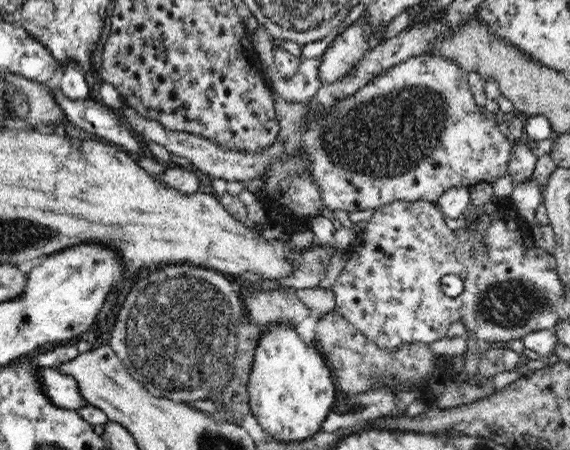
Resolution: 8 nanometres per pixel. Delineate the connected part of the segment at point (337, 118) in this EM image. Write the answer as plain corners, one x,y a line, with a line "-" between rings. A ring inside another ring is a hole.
422,53
421,55
411,57
403,63
390,67
385,70
384,73
377,76
376,79
369,82
367,86
359,90
352,98
344,100
337,106
336,110
333,110
331,114
318,122
315,126
307,126
303,124
303,117
307,117
307,103
292,103
282,99
277,92
273,91
273,96
278,100
278,115
280,115
280,121
282,125
282,132
277,141
268,147
267,150
261,151
261,153
253,153
253,155
247,153
236,153
235,151
229,151
225,149
221,144
213,142
212,140
205,139
203,137
192,135
186,132
169,131
163,124
157,122
157,119
149,119
148,117
141,116
133,108
127,104
123,104
121,109
116,112
127,124
132,128
132,132
137,137
141,135
143,140
153,142
159,145
163,145
169,153
175,153
179,157
186,158
193,164
194,169
202,171
204,174
210,175
214,178
215,183
223,183
224,181
245,181
245,179
257,179
263,177
265,172
270,169
270,166
274,162
279,162
280,158
283,158
286,152
294,152
299,148
303,148
305,152
309,152
312,156
312,163
308,164
309,172
311,176
319,182
320,187
323,187
323,200
324,207
332,209
333,211
365,211
365,209
377,209
381,206
398,201
417,201
417,200
432,200
437,202
439,197
451,188
468,188
479,182
494,183
498,178
508,174
508,164
511,155
511,141
508,137
501,134
498,129
498,125
485,117
484,109
477,105
473,93
467,84
465,71
454,65
453,61
449,61
449,58
437,57
435,54

